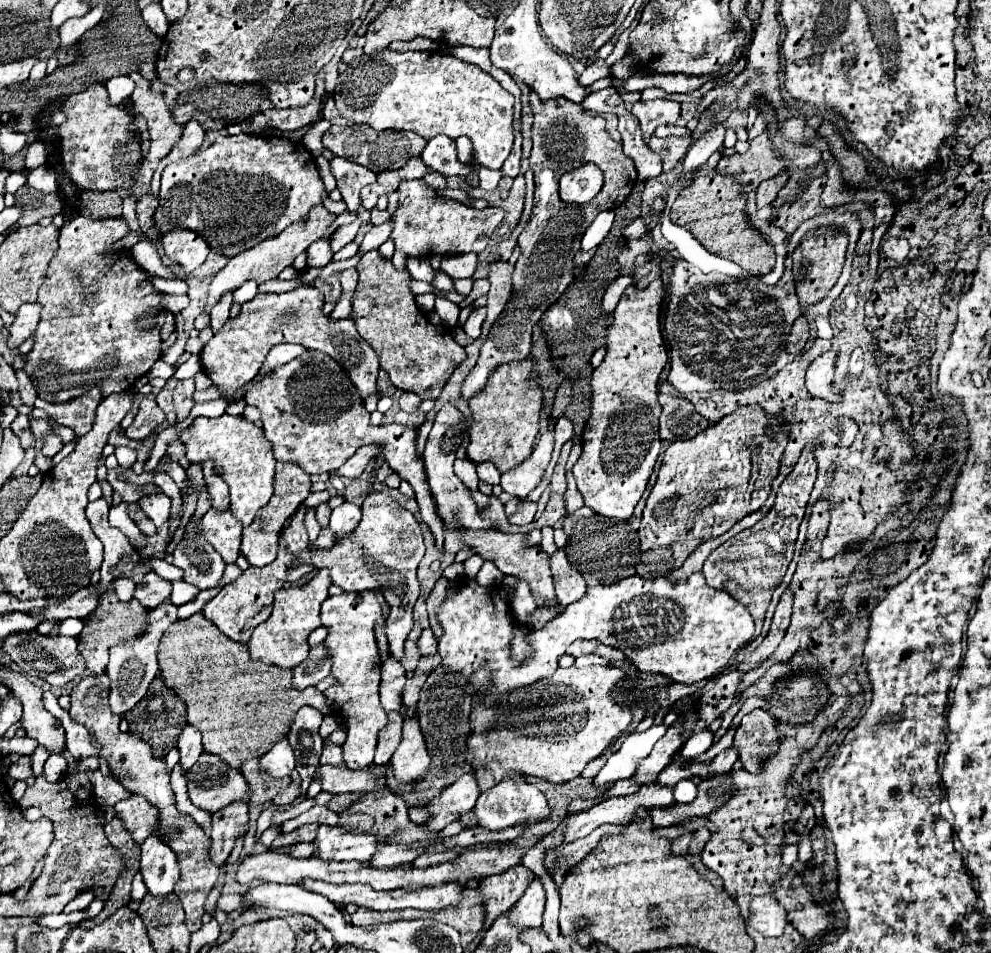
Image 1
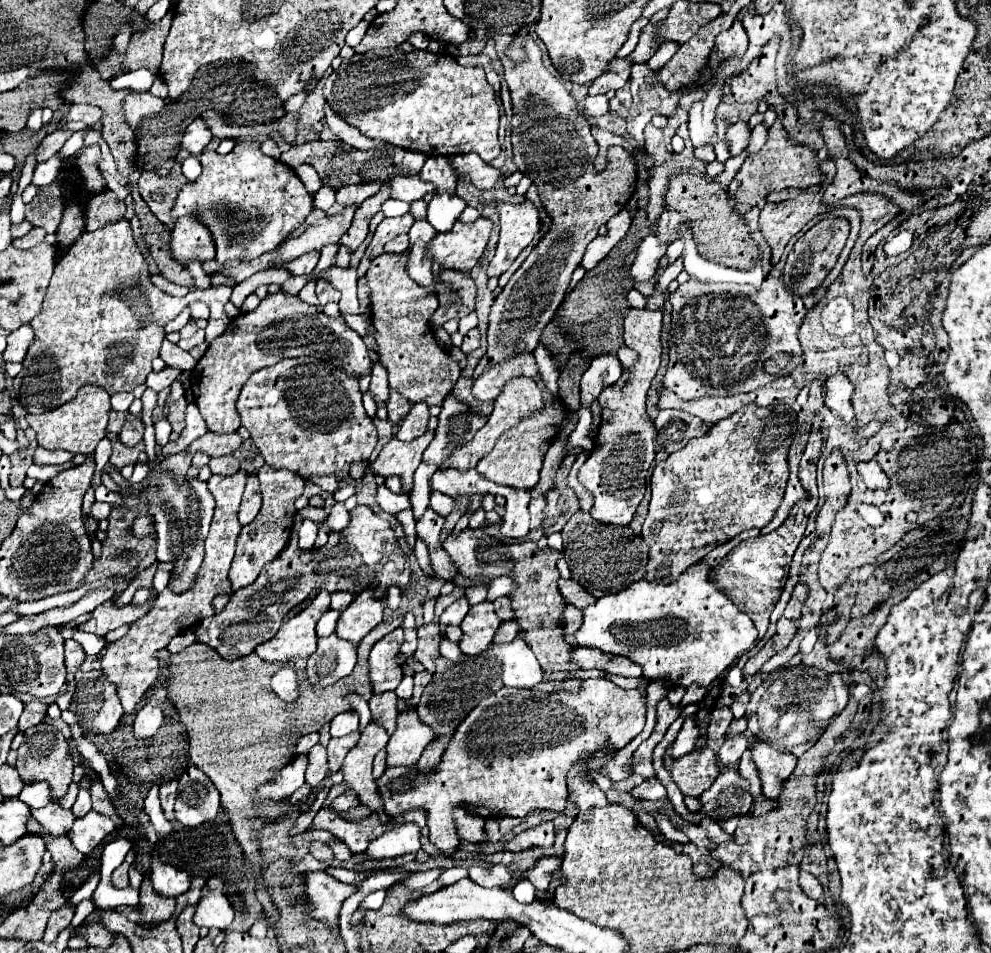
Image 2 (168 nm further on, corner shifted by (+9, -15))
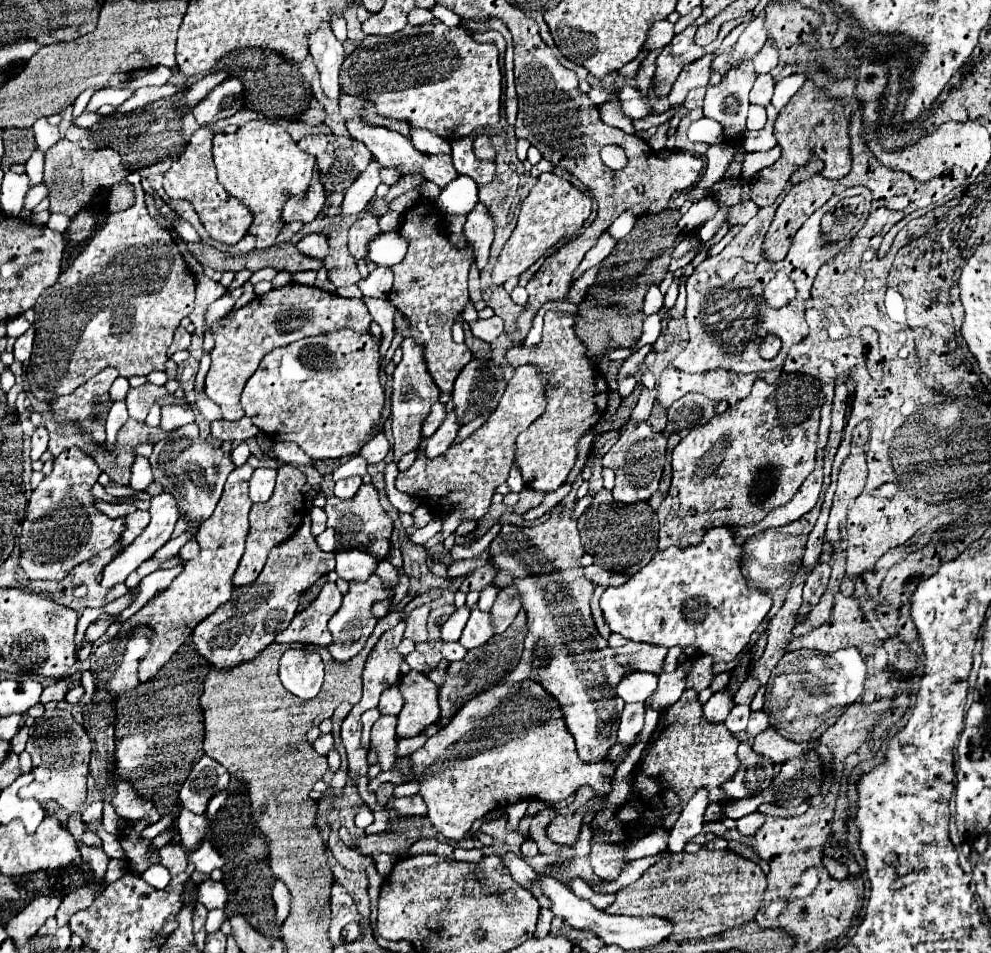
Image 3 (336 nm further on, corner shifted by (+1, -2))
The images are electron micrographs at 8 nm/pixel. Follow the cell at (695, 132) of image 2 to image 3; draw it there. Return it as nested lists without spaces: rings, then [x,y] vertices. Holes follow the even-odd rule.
[[[761,13],[759,17],[755,17],[747,25],[747,29],[743,31],[743,35],[739,37],[739,41],[735,45],[735,55],[733,55],[733,61],[731,61],[733,67],[737,67],[737,65],[741,65],[741,63],[745,63],[749,59],[753,59],[753,55],[765,45],[767,35],[769,35],[769,31],[765,27],[765,13]]]

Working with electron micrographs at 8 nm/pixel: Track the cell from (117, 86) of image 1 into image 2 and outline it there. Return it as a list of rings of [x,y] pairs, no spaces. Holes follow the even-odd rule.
[[[87,126],[85,130],[79,130],[79,132],[75,132],[67,142],[65,142],[65,146],[61,148],[61,158],[65,158],[65,156],[73,156],[81,146],[83,146],[83,140],[85,140],[85,136],[87,136],[87,132],[89,130],[93,130],[93,126]]]

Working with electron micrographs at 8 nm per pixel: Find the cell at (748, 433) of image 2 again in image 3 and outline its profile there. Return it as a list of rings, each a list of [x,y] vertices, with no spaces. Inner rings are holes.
[[[783,373],[781,379],[773,385],[757,379],[745,399],[731,405],[725,413],[715,415],[709,423],[693,429],[685,439],[681,439],[681,443],[673,449],[673,481],[669,495],[657,509],[659,549],[667,549],[671,545],[685,547],[691,543],[699,543],[707,527],[751,527],[753,523],[759,523],[771,509],[791,501],[805,477],[815,467],[821,407],[823,391],[817,379],[803,373]],[[765,471],[771,473],[775,489],[771,491],[771,495],[755,495],[755,483]]]

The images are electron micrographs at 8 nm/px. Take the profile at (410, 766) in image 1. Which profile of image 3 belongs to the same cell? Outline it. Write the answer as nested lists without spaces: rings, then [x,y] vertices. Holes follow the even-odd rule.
[[[411,669],[401,677],[397,687],[405,699],[405,705],[397,715],[397,737],[415,737],[439,717],[437,685],[425,673]]]

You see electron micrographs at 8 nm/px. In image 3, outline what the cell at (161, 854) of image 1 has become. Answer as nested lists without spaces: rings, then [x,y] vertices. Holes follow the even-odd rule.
[[[213,843],[201,845],[201,849],[191,853],[187,859],[195,865],[197,871],[203,871],[203,873],[211,873],[213,869],[221,869],[225,865],[223,855],[213,847]]]

